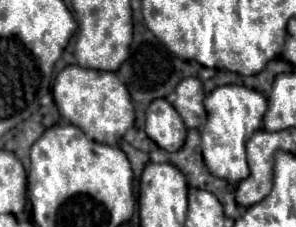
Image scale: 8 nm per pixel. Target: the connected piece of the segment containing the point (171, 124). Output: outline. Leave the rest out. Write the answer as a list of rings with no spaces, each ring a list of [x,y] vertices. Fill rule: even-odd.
[[[160,98],[146,110],[146,134],[164,150],[178,152],[186,140],[186,126],[174,106]]]

